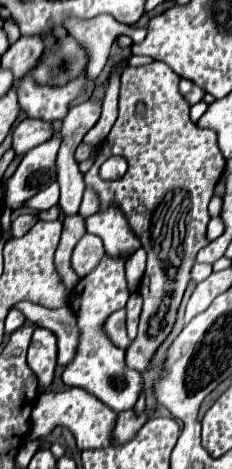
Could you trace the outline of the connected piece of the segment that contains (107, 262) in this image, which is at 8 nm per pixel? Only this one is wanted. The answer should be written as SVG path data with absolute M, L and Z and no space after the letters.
M104 256L102 262L88 276L84 276L70 294L72 310L76 312L78 322L80 322L78 324L80 344L78 344L76 358L66 366L62 380L68 386L80 386L96 394L96 398L102 400L106 406L110 406L114 412L132 410L144 390L142 374L126 366L125 351L116 348L112 342L108 342L102 332L102 322L108 318L108 314L124 308L128 302L128 296L130 296L130 290L124 278L124 260L110 258L110 256Z

